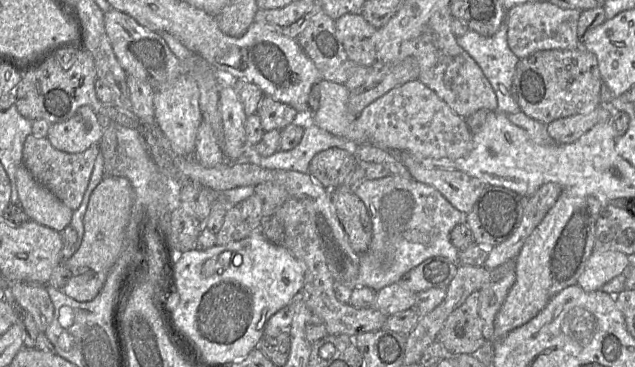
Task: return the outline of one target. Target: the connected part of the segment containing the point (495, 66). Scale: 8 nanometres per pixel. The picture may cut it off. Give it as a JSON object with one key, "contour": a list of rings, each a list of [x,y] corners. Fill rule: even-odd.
{"contour":[[[506,17],[494,35],[486,37],[469,30],[465,35],[457,37],[457,43],[476,61],[488,79],[497,98],[498,111],[504,114],[521,112],[511,90],[519,58],[508,46]]]}

